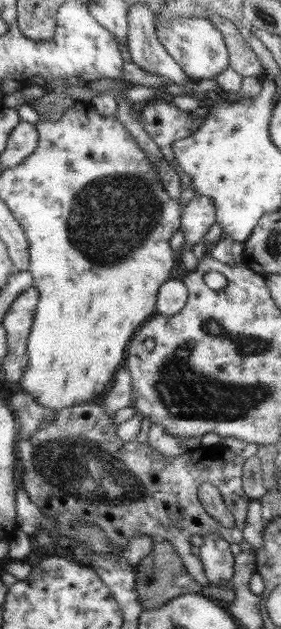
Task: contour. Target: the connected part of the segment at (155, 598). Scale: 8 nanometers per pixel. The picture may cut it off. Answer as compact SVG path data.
M163 538L153 539L152 552L142 558L137 564L136 571L136 592L138 593L138 597L140 597L140 605L142 605L143 610L158 609L158 607L162 607L168 601L187 593L202 592L203 596L223 604L228 604L236 598L232 589L222 589L213 584L204 586L196 582L192 576L188 575L186 567L182 564L182 559L178 556L172 543Z

